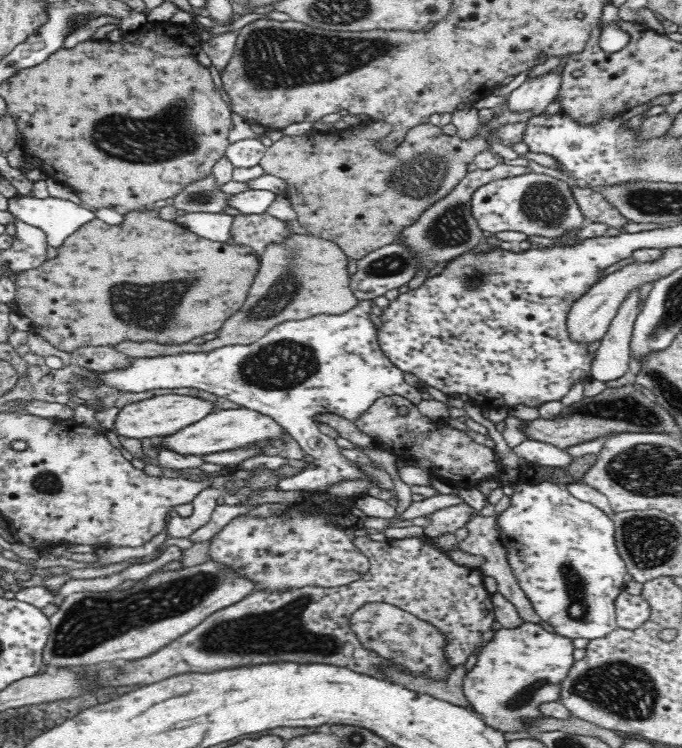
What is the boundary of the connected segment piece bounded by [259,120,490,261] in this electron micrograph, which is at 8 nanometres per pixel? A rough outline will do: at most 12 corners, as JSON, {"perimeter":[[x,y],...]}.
{"perimeter":[[371,120],[259,162],[310,235],[357,261],[466,176],[479,136]]}

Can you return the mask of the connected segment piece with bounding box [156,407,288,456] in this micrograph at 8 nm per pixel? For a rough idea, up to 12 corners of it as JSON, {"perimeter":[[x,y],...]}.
{"perimeter":[[244,407],[207,414],[157,444],[212,454],[256,443],[287,447],[284,428]]}

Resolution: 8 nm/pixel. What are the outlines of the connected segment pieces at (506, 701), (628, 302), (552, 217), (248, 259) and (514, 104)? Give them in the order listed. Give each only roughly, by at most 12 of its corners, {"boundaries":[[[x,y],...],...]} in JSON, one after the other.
{"boundaries":[[[523,622],[463,678],[486,726],[532,732],[560,701],[571,638]],[[638,288],[618,307],[590,378],[622,381],[641,307]],[[528,172],[472,195],[487,235],[558,238],[586,221],[568,183]],[[130,211],[16,277],[71,354],[183,346],[257,278],[254,249]],[[560,68],[526,80],[509,94],[512,112],[536,117],[557,98]]]}

